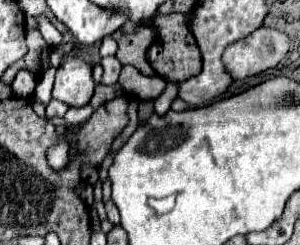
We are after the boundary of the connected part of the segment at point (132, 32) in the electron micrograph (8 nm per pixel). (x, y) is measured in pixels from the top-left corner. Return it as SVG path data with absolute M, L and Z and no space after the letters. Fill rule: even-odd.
M125 24L113 34L113 38L117 40L116 57L122 65L137 66L137 70L141 70L145 76L155 76L155 70L147 62L147 50L155 42L157 34L149 24L141 26Z

